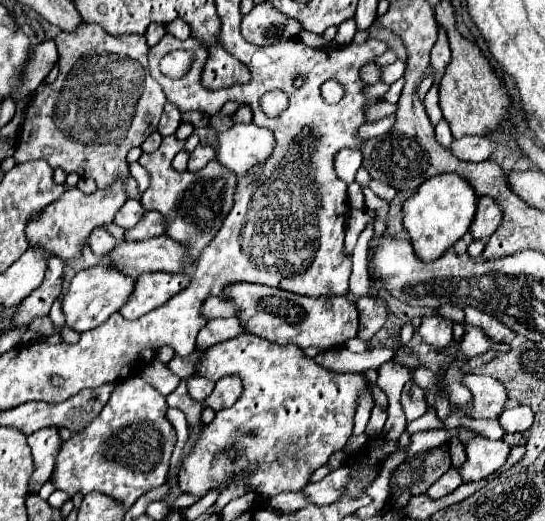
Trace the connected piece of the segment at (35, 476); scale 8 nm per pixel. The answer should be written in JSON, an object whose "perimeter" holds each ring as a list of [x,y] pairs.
{"perimeter":[[[51,426],[33,432],[27,440],[33,450],[33,464],[35,464],[35,472],[31,474],[31,494],[37,494],[41,486],[51,478],[51,472],[55,468],[55,454],[61,446],[61,438],[57,428]]]}

